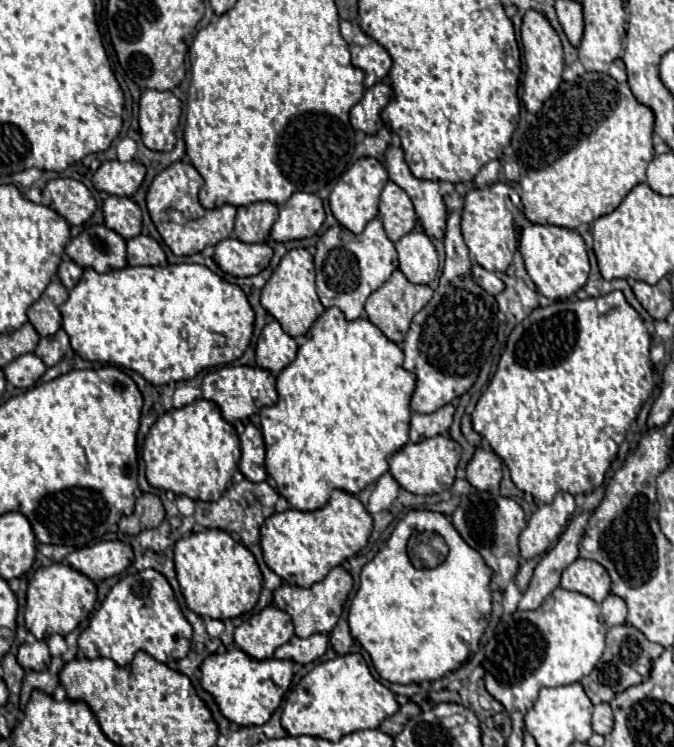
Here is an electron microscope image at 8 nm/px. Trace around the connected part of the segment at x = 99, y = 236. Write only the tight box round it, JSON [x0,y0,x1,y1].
[66,224,126,274]

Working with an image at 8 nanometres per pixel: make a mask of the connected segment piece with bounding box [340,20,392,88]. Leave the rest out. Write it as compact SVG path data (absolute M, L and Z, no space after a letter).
M342 20L340 30L342 30L344 40L348 42L352 64L356 68L364 70L364 74L366 74L364 86L370 88L376 82L382 82L392 66L390 54L376 40L366 36L358 24Z

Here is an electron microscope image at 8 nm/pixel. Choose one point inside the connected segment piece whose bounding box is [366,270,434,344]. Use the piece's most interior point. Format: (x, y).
(392, 307)

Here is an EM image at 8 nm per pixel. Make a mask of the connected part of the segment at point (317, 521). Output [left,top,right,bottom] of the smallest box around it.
[260,490,372,588]

